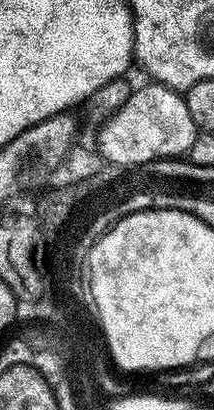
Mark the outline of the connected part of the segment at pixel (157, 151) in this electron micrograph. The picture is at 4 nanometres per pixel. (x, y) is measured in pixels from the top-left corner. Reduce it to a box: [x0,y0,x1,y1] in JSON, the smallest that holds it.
[98,84,198,162]

